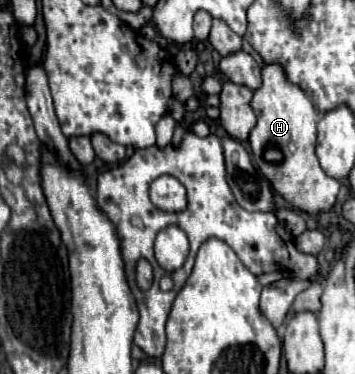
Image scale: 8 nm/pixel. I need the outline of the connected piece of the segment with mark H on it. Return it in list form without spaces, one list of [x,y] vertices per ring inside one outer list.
[[[279,65],[263,67],[263,85],[253,93],[253,111],[257,115],[257,125],[249,135],[253,159],[261,173],[271,181],[273,189],[295,209],[309,215],[321,215],[333,209],[339,181],[321,169],[315,155],[319,113],[301,87],[287,81],[285,71]]]

